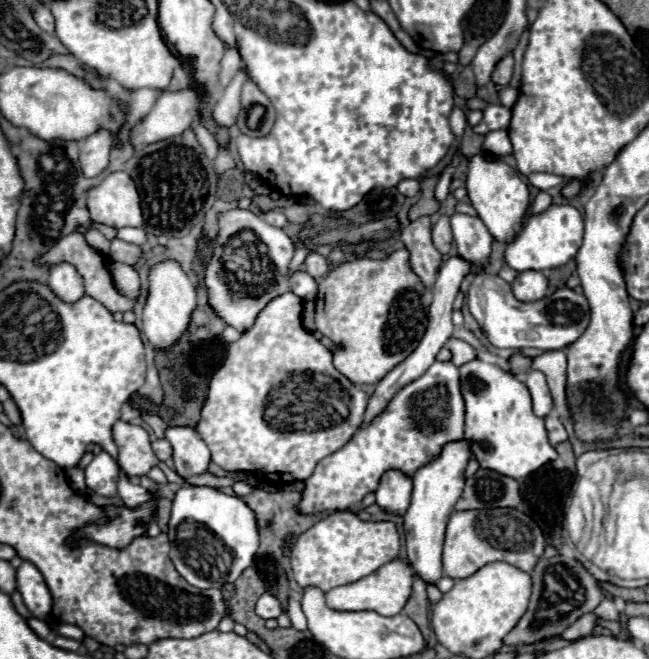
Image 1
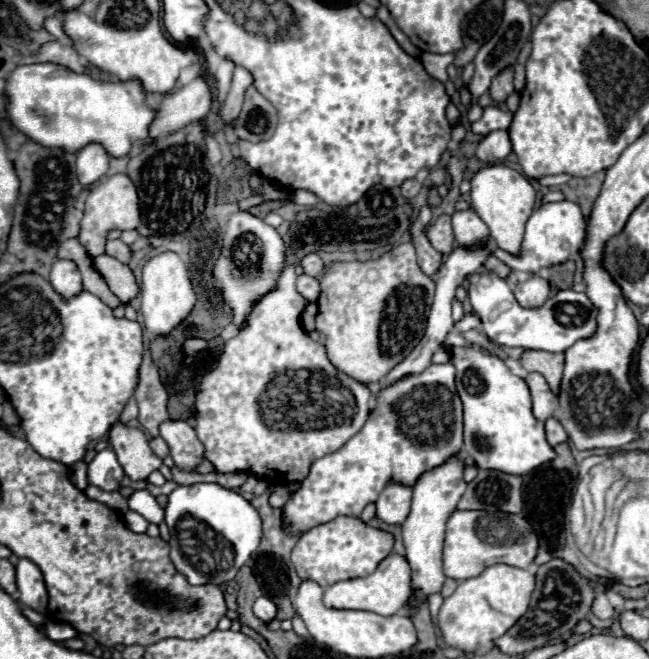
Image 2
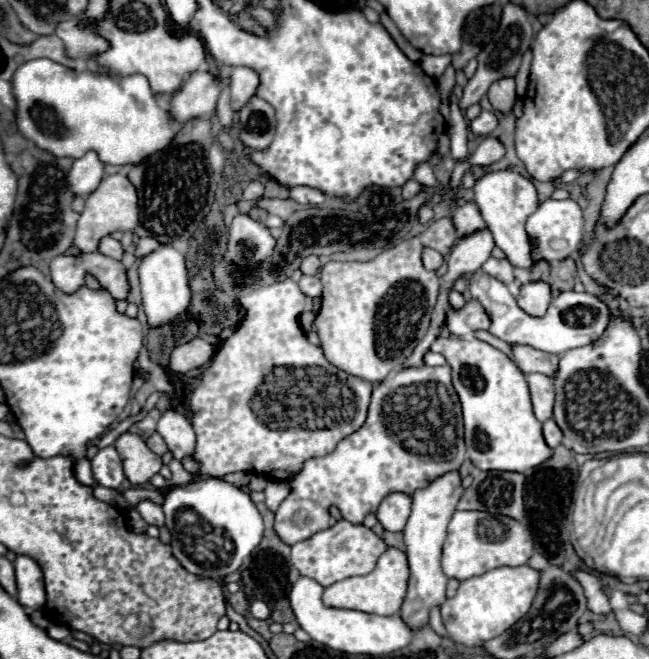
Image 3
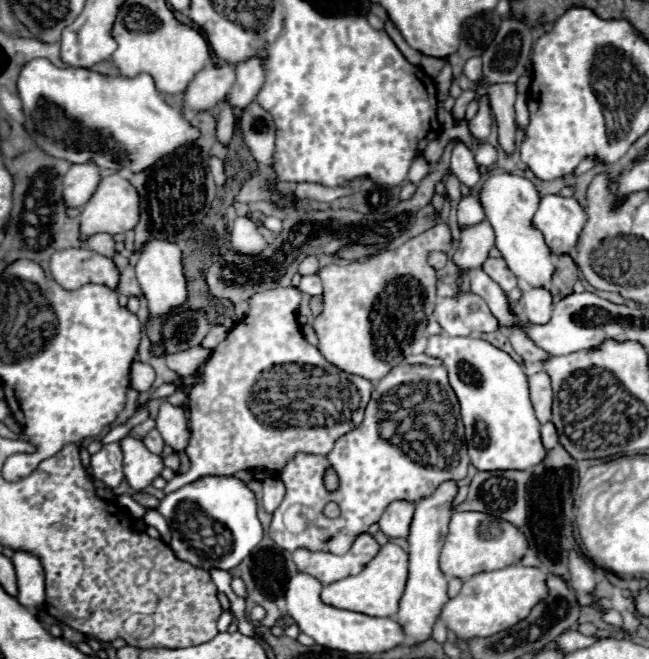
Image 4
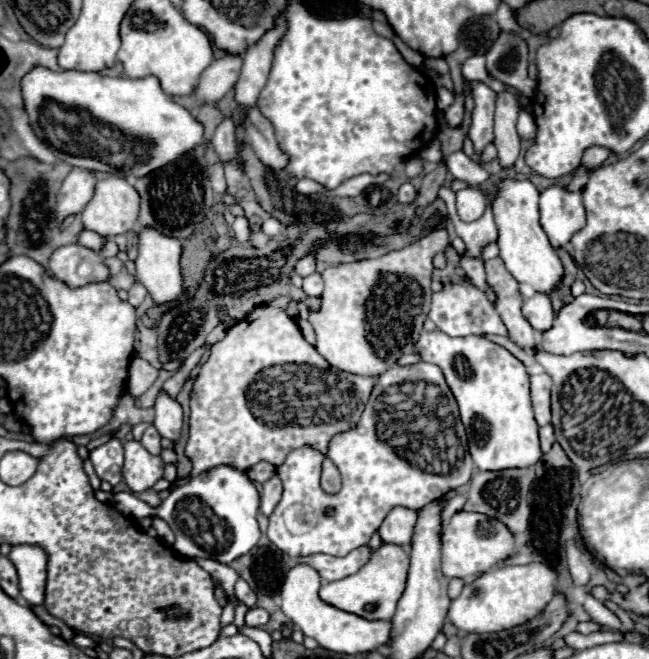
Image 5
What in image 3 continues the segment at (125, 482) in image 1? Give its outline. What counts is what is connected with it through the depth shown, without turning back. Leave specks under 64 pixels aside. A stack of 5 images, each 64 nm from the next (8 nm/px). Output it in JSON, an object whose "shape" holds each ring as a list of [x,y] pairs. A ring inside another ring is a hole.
{"shape":[[[140,500],[134,510],[148,522],[148,524],[154,524],[154,526],[162,526],[164,524],[164,512],[162,512],[162,506],[150,502],[150,500]]]}

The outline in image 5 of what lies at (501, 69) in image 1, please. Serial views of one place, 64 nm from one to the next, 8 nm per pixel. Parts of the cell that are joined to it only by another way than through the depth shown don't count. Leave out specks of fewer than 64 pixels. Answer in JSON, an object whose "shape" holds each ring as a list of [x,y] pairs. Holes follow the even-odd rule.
{"shape":[[[508,90],[500,92],[496,98],[494,146],[498,148],[498,160],[504,168],[512,166],[520,154],[520,136],[516,132],[516,118],[518,118],[516,96]]]}

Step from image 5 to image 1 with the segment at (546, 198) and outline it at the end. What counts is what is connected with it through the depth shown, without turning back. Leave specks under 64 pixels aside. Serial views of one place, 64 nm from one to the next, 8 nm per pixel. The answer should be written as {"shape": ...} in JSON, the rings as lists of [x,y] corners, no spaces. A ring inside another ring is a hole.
{"shape":[[[570,204],[550,206],[546,212],[534,216],[528,220],[524,232],[508,244],[504,258],[506,264],[512,266],[516,272],[524,270],[546,270],[546,268],[558,268],[564,266],[570,258],[576,256],[584,234],[584,222],[580,212]]]}

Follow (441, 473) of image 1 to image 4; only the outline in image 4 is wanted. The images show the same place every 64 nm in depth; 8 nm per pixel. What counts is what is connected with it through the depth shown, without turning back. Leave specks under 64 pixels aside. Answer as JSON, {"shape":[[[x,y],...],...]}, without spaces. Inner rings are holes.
{"shape":[[[446,480],[432,492],[432,496],[426,496],[424,500],[416,502],[416,510],[412,516],[410,524],[410,534],[408,534],[408,556],[410,556],[410,576],[406,584],[406,592],[400,600],[400,610],[396,620],[404,628],[404,634],[414,638],[416,642],[422,642],[432,636],[432,626],[440,618],[442,606],[448,602],[446,594],[446,584],[448,578],[442,574],[438,566],[440,550],[448,534],[448,522],[452,516],[452,502],[458,494],[458,484],[454,480]]]}

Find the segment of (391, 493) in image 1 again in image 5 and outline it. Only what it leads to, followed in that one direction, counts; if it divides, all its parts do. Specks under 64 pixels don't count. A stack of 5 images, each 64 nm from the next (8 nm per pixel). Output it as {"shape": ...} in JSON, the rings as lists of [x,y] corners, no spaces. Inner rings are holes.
{"shape":[[[396,506],[396,508],[392,508],[392,512],[388,512],[388,516],[384,518],[384,524],[378,528],[378,532],[384,542],[402,546],[402,544],[410,544],[414,524],[416,524],[416,512],[410,508]]]}

